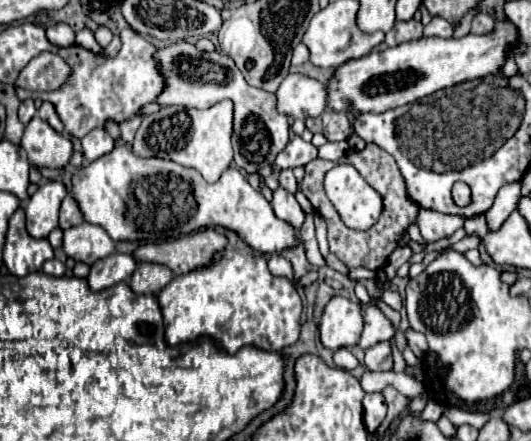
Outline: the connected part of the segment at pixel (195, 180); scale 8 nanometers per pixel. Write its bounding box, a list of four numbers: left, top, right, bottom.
[71,144,295,254]

